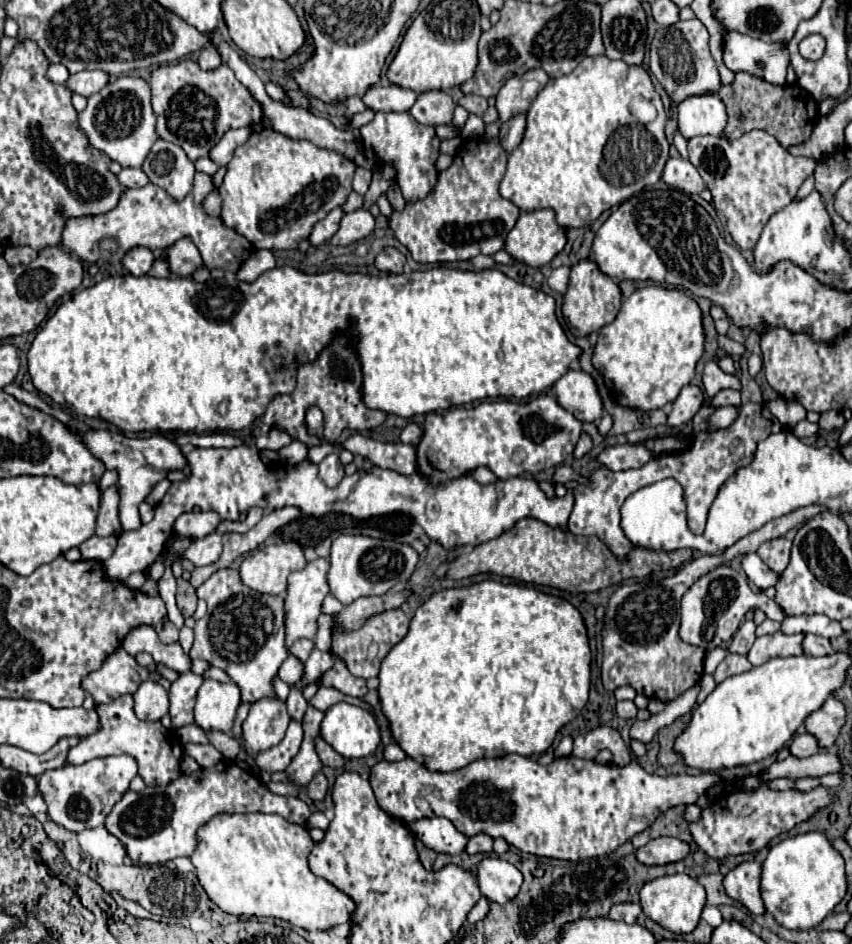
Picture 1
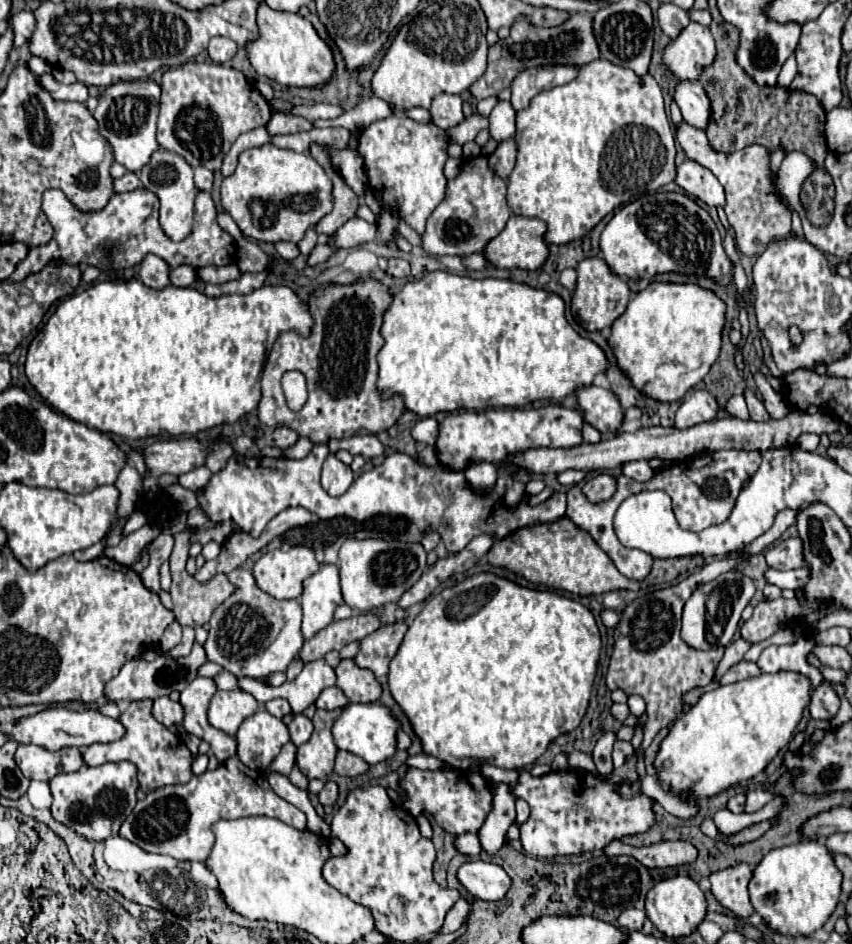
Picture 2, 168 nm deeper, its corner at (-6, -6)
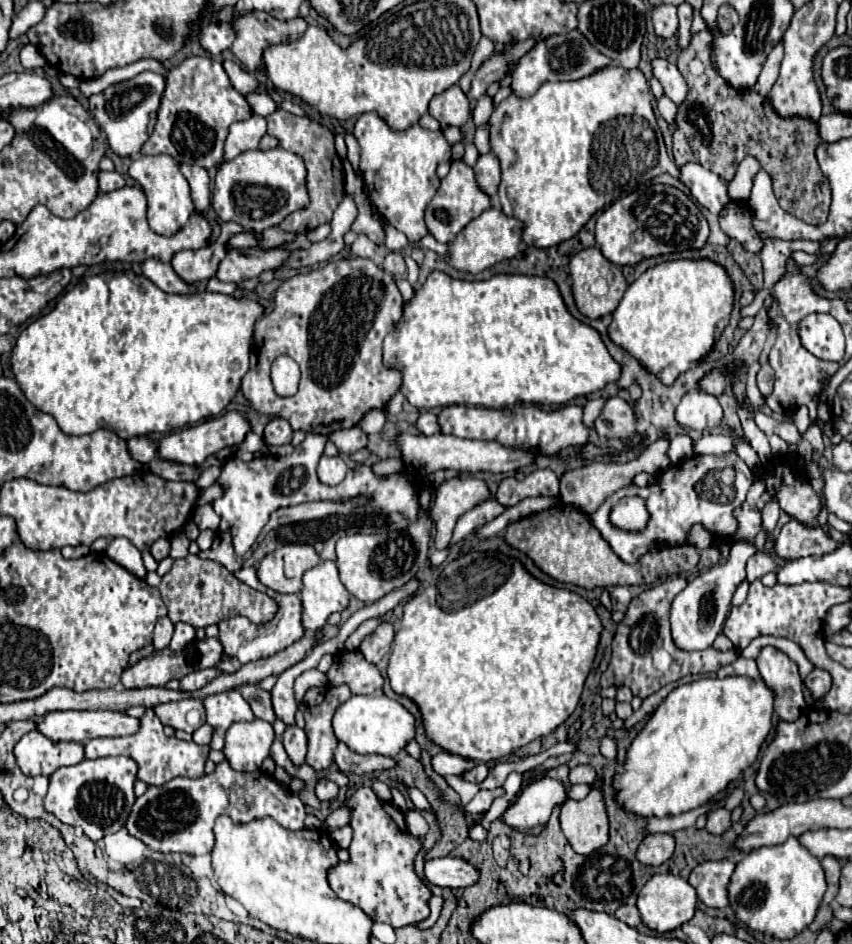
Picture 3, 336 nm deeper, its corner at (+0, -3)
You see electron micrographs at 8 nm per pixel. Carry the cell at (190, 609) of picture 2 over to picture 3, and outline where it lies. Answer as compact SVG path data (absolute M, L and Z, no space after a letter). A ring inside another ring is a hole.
M191 554L183 560L173 562L171 570L163 576L159 584L159 592L169 610L169 620L173 624L185 622L191 624L193 628L205 628L217 624L219 620L233 614L245 614L255 624L265 624L277 612L275 600L271 600L267 594L257 592L247 584L239 582L221 564L213 560L201 560L199 556L191 556Z

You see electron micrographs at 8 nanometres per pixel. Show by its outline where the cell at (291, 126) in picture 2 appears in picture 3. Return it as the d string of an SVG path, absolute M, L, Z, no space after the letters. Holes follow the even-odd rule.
M277 110L267 116L267 134L275 136L279 140L281 148L303 156L303 160L307 164L307 190L311 196L311 206L307 210L299 210L299 212L293 212L291 216L287 216L287 220L283 220L283 224L279 224L279 228L285 232L311 232L317 226L329 222L335 208L339 206L339 202L345 196L343 164L335 152L333 134L319 122L289 114L285 110Z

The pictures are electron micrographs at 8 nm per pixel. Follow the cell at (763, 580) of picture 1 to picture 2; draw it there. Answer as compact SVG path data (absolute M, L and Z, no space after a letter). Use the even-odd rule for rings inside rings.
M801 567L801 569L791 569L791 571L777 571L777 569L769 569L765 573L767 581L777 585L779 589L801 589L805 587L805 583L809 581L809 567Z

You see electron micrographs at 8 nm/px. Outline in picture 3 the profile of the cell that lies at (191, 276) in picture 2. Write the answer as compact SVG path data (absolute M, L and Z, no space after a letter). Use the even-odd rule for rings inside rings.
M227 222L221 228L221 236L217 242L209 244L207 248L195 250L195 252L177 252L171 260L173 270L177 272L177 276L187 282L201 282L201 280L209 280L215 276L215 268L221 262L221 252L227 252L227 240L229 236L243 232L245 228L241 224L235 222Z

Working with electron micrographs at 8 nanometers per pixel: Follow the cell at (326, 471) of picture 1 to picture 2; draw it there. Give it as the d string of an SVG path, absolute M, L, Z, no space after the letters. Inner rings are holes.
M329 455L325 459L323 473L321 473L321 485L329 495L333 495L333 497L343 495L349 489L349 485L353 483L353 479L355 477L353 477L353 471L349 465L341 463L335 455Z

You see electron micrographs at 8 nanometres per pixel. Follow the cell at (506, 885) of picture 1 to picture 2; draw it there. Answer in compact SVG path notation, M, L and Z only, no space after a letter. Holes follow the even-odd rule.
M489 861L463 863L457 869L457 879L473 897L485 901L501 901L511 887L511 879L503 867Z

